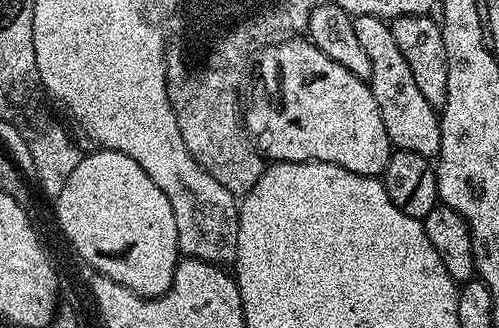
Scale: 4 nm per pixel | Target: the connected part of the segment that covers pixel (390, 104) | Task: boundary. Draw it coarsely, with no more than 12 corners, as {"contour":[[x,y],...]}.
{"contour":[[354,17],[371,93],[398,151],[438,157],[440,113],[391,33]]}

